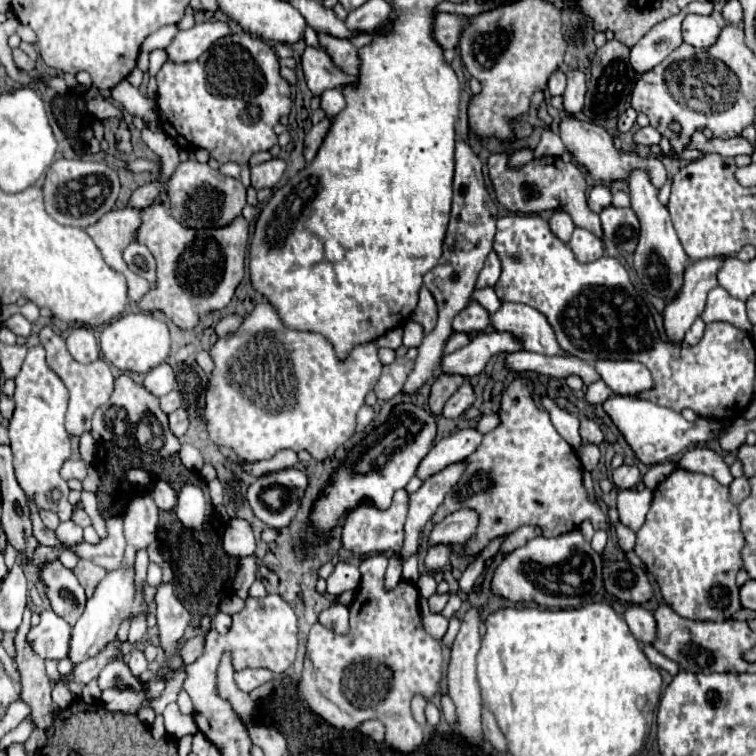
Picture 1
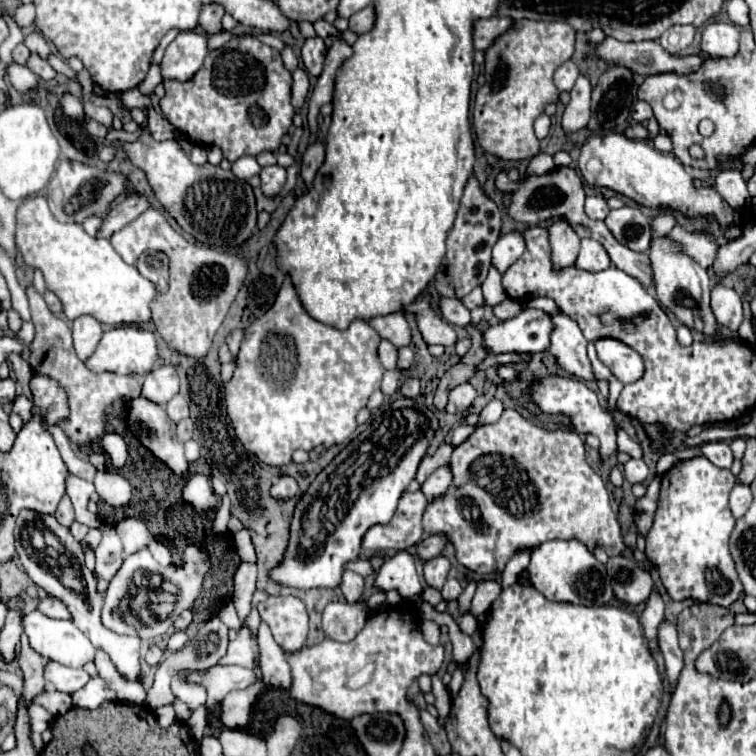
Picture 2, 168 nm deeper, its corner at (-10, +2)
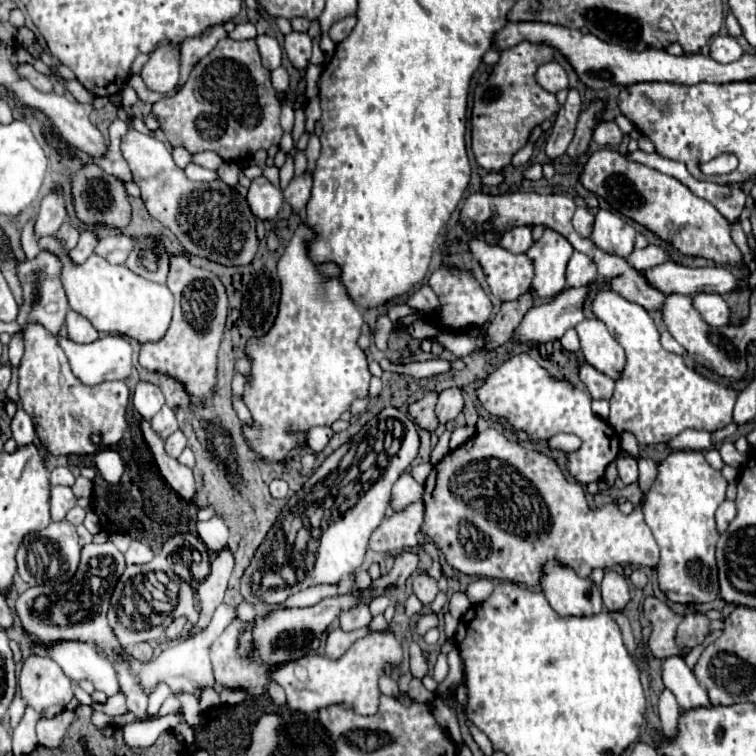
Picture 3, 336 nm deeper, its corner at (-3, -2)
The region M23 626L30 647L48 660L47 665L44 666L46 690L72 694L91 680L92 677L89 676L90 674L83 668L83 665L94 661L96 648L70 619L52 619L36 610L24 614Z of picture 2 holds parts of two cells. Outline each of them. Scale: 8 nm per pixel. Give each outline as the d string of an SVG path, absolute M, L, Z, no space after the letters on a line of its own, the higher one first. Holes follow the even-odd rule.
M36 610L24 614L23 626L30 647L46 660L72 668L83 668L85 663L94 661L95 646L70 619L52 619L52 617L46 617L39 610Z
M48 660L44 666L46 690L75 693L91 680L92 677L89 675L84 668L72 668L55 661Z

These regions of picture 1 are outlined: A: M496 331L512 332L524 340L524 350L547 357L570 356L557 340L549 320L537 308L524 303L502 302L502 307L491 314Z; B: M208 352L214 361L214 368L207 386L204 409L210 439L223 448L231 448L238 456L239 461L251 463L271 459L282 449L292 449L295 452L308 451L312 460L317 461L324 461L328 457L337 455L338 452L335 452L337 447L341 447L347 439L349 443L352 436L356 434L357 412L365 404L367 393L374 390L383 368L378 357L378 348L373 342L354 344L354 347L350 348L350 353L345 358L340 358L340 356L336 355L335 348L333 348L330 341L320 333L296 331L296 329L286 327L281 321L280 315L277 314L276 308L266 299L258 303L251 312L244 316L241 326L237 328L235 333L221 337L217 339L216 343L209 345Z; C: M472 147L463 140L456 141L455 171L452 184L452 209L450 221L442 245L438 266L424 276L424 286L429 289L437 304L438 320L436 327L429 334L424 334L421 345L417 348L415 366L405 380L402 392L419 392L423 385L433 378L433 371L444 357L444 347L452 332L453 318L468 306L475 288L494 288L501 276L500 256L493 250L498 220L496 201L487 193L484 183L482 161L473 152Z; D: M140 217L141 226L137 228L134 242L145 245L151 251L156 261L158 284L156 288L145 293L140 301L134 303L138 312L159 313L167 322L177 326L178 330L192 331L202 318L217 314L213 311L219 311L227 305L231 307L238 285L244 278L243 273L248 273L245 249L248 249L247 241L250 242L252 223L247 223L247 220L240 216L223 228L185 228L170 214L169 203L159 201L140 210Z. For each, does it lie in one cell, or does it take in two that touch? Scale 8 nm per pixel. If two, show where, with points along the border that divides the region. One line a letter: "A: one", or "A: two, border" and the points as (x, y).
A: one
B: one
C: two, border (492, 250), (484, 258), (483, 265), (478, 272), (475, 282), (476, 287)
D: one

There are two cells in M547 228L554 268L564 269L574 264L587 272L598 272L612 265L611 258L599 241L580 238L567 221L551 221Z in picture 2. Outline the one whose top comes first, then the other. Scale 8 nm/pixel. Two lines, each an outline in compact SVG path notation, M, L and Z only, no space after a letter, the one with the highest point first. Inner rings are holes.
M565 220L551 221L547 228L554 268L564 269L573 266L579 255L582 238Z
M582 238L579 255L574 265L587 272L598 272L607 269L612 263L607 251L603 245L599 244L599 241Z

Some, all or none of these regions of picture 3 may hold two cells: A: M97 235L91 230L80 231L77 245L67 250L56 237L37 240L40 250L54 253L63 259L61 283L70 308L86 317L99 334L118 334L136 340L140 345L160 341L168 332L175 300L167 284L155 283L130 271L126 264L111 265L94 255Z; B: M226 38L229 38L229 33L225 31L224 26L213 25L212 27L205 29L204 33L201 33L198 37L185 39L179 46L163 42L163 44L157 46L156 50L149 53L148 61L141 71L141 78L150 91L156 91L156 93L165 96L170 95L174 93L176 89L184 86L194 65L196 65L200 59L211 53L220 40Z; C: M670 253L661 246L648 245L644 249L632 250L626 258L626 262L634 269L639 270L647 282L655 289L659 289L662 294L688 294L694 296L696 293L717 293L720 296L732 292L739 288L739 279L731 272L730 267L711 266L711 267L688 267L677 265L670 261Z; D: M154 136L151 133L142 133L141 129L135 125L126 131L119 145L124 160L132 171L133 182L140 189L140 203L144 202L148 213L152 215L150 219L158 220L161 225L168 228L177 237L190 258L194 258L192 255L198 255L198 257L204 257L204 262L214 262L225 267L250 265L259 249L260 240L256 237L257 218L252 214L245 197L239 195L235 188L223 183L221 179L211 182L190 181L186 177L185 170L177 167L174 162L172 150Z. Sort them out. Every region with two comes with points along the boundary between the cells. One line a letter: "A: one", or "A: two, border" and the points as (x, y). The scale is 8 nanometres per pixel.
A: two, border (67, 250), (66, 257), (74, 264), (80, 264), (85, 261), (92, 253)
B: two, border (179, 46), (178, 80), (176, 84), (178, 87)
C: two, border (669, 260), (656, 264), (653, 267), (639, 270)
D: one

